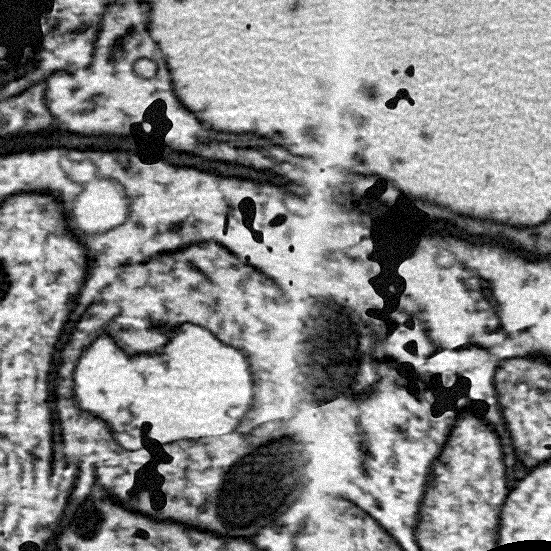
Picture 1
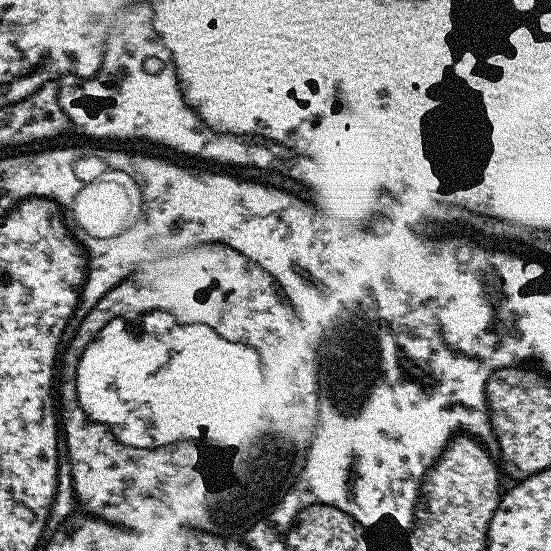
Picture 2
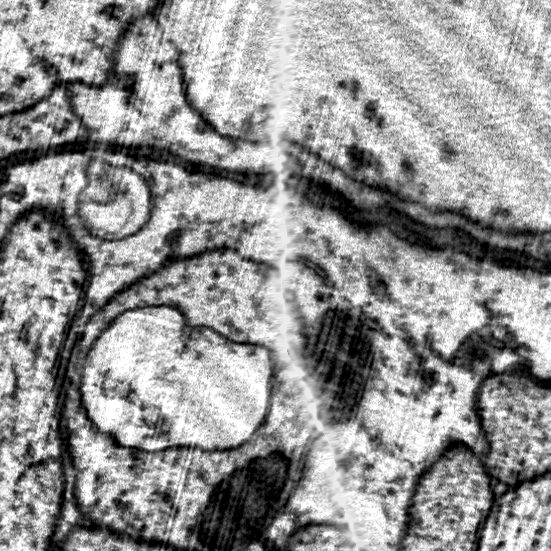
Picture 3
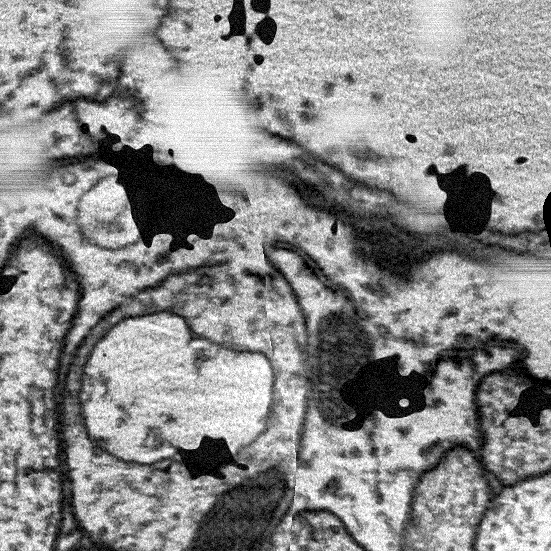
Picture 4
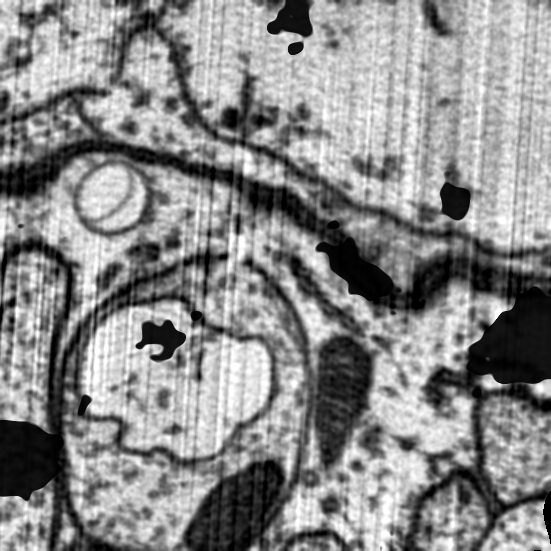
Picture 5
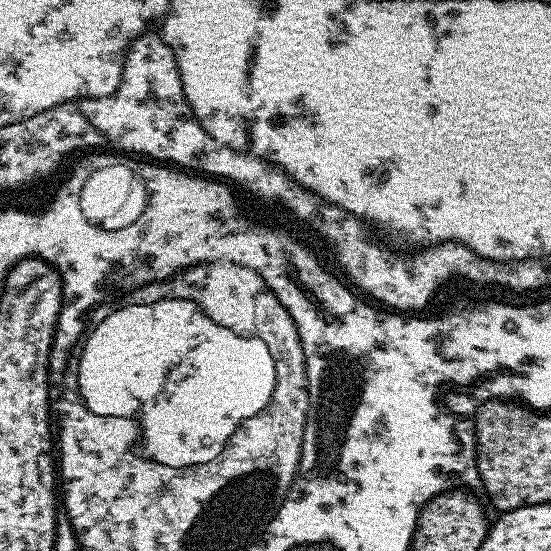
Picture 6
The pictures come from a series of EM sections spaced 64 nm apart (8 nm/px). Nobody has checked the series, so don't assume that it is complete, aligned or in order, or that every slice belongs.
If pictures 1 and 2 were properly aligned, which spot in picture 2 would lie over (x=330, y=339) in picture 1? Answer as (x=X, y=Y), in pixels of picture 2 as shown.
(x=349, y=335)

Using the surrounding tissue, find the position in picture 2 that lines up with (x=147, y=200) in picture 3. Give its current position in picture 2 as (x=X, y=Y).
(x=140, y=201)

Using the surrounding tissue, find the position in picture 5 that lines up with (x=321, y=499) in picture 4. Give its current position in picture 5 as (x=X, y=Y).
(x=323, y=514)

